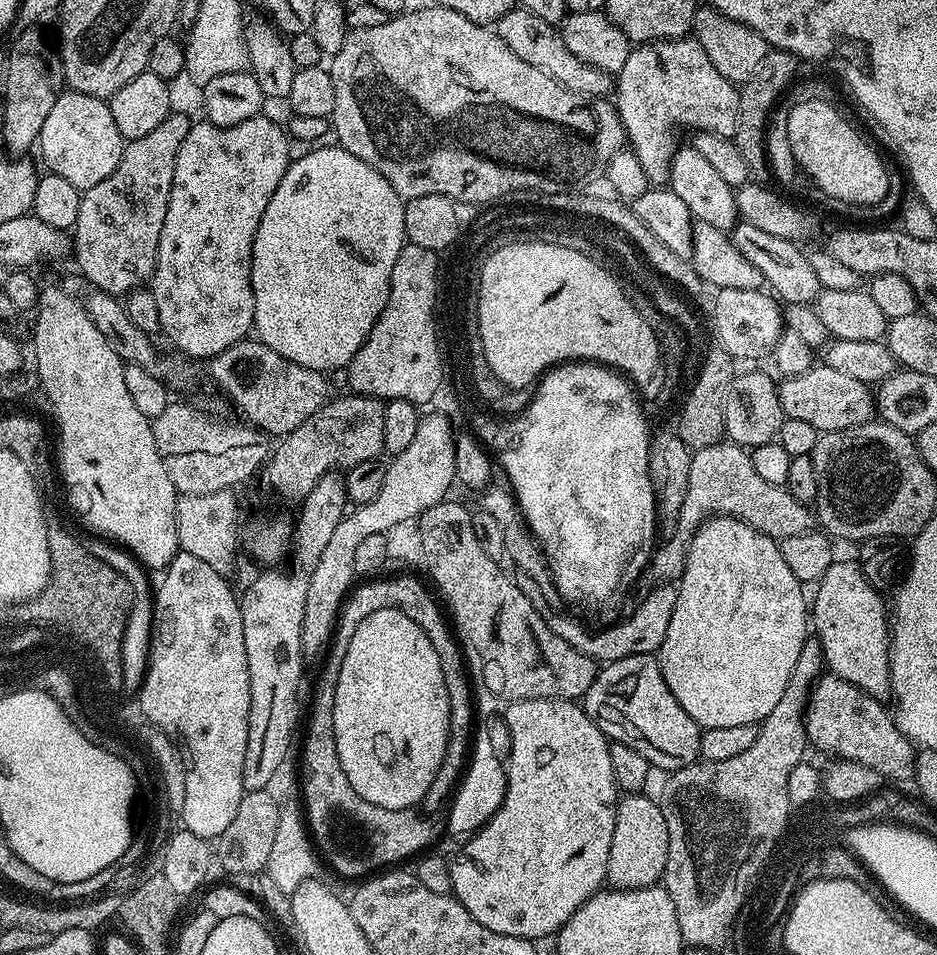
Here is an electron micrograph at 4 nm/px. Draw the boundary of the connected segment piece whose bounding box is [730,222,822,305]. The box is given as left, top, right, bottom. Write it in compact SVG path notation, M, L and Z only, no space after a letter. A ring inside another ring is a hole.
M740 222L730 233L734 246L751 264L762 273L765 285L784 304L807 304L811 305L822 289L818 278L814 275L814 266L808 261L809 253L803 252L801 245L794 240L786 238L774 238L774 234L765 234L758 230L758 226Z

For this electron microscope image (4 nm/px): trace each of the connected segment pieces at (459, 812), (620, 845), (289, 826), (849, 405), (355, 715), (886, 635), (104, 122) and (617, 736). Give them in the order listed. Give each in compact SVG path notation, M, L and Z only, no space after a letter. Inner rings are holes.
M479 725L472 740L465 770L448 806L449 830L456 836L464 836L463 838L478 832L504 803L507 785L508 773L505 761L501 755L498 756L489 728Z
M648 794L625 795L616 805L614 838L610 838L607 883L616 890L650 888L659 885L666 870L666 854L670 854L670 834L666 830L666 818L662 814L659 803L653 797L651 800Z
M293 759L282 762L265 788L267 794L278 805L278 831L273 841L273 849L265 868L270 878L283 892L292 893L304 881L321 879L323 863L314 849L304 813L301 783L297 765Z
M814 366L806 370L806 374L781 379L778 387L785 417L810 422L810 426L814 426L820 434L866 424L874 416L873 389L858 382L858 378L850 378L827 366Z
M422 629L417 632L359 632L354 630L354 638L350 638L350 650L346 650L346 658L342 658L342 671L338 673L338 690L334 690L334 734L337 736L338 757L341 768L346 772L350 785L362 798L374 802L387 810L402 811L415 809L425 799L434 776L442 765L446 754L448 731L450 730L450 702L446 694L446 682L442 674L442 666L430 638Z
M837 559L822 574L815 585L816 597L810 600L810 624L814 629L815 639L819 640L824 651L824 663L827 671L833 676L842 678L861 688L866 694L877 698L887 697L892 691L890 674L890 612L883 600L881 589L872 584L864 574L859 563Z
M64 90L42 125L38 150L40 148L40 156L48 172L66 178L70 186L83 190L98 186L102 178L110 178L110 174L114 174L114 166L118 166L122 158L125 143L124 135L114 122L114 114L110 114L108 100Z
M634 654L630 658L618 658L607 661L597 671L590 690L582 697L582 707L588 717L604 731L609 741L634 746L642 758L646 758L653 769L665 768L671 774L679 768L688 768L697 763L700 756L701 727L682 710L678 698L670 694L670 686L666 686L666 678L662 678L660 661L652 654Z

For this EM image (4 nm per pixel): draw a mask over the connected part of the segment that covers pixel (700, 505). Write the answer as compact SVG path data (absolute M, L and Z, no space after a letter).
M722 442L715 448L708 447L707 450L700 451L700 455L692 457L690 462L690 482L686 482L686 498L682 498L682 510L678 510L676 524L670 530L669 536L672 537L661 548L659 545L650 557L650 563L646 569L649 585L655 586L679 581L680 575L682 575L686 566L686 554L694 534L700 529L705 520L713 516L733 516L738 518L742 522L754 526L754 530L766 534L770 539L777 542L791 538L794 534L806 534L813 531L814 528L814 512L809 505L798 502L798 498L794 498L794 494L790 494L785 485L766 482L766 478L762 478L758 474L758 470L754 470L754 462L749 449L742 448L740 445L731 442Z

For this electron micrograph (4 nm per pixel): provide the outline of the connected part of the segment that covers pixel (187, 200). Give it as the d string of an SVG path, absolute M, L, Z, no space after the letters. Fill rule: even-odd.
M267 114L252 116L246 122L238 122L234 126L225 128L217 124L196 122L193 123L182 142L182 147L178 150L178 158L174 162L174 186L170 186L170 202L166 206L166 222L162 222L162 234L158 238L158 258L150 287L154 299L158 302L160 332L168 335L168 340L176 347L173 349L177 353L193 361L208 362L213 356L222 354L227 347L234 346L253 331L256 319L254 318L254 294L252 293L252 247L254 238L258 234L258 222L262 222L262 214L266 214L266 206L270 206L270 198L274 198L274 190L278 190L278 182L282 182L290 163L290 155L288 156L290 136L283 127L280 126L280 128Z

